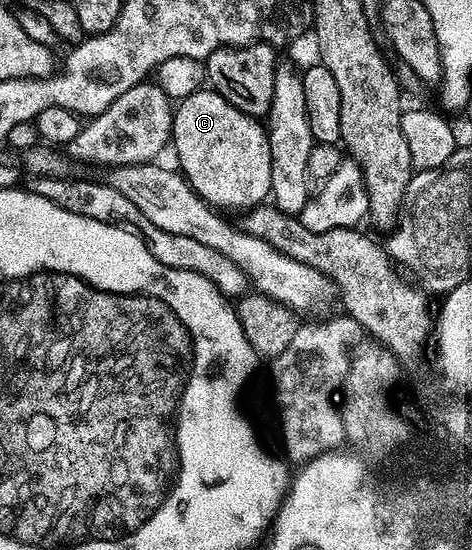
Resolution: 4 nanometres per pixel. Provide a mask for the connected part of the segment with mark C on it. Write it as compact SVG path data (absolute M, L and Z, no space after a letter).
M203 86L198 92L189 94L188 97L180 99L177 107L174 109L171 117L171 139L170 143L175 144L175 156L179 159L178 167L181 169L187 181L191 183L191 188L198 194L202 200L206 200L208 204L222 208L248 208L254 209L256 206L264 203L263 199L271 196L271 155L269 154L269 142L267 141L267 129L256 117L247 116L241 110L237 110L237 106L233 106L229 102L225 102L225 98L221 98L221 94L217 94L210 87Z

